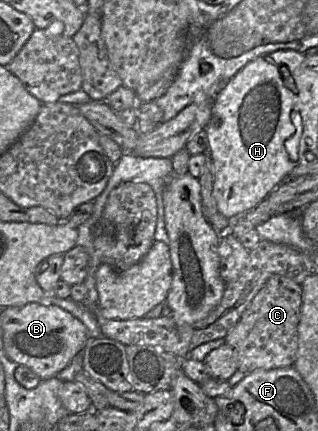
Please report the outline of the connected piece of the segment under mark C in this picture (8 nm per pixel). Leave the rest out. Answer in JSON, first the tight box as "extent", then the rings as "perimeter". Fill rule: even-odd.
{"extent":[225,275,302,374],"perimeter":[[[272,275],[253,298],[238,323],[225,337],[225,343],[234,351],[238,370],[249,374],[255,370],[272,370],[294,366],[298,349],[298,325],[302,306],[301,285],[282,275]]]}

